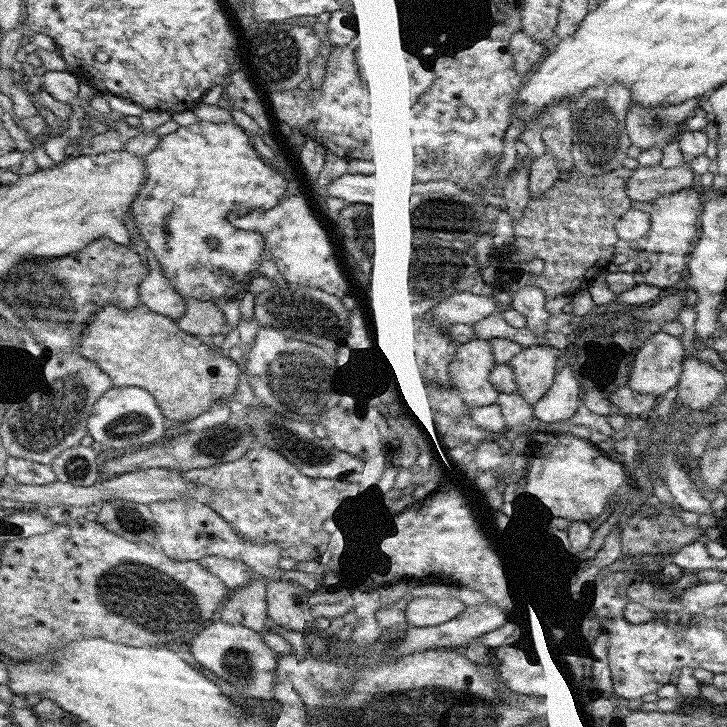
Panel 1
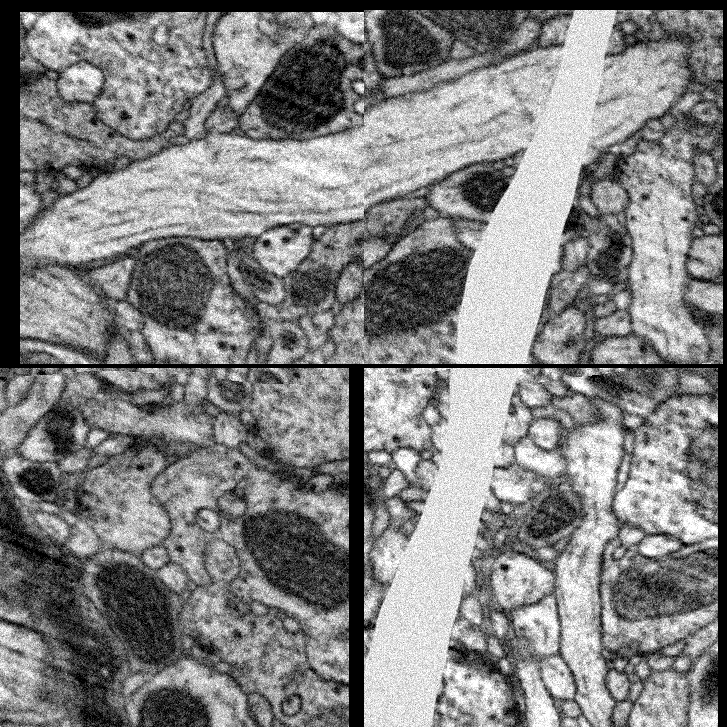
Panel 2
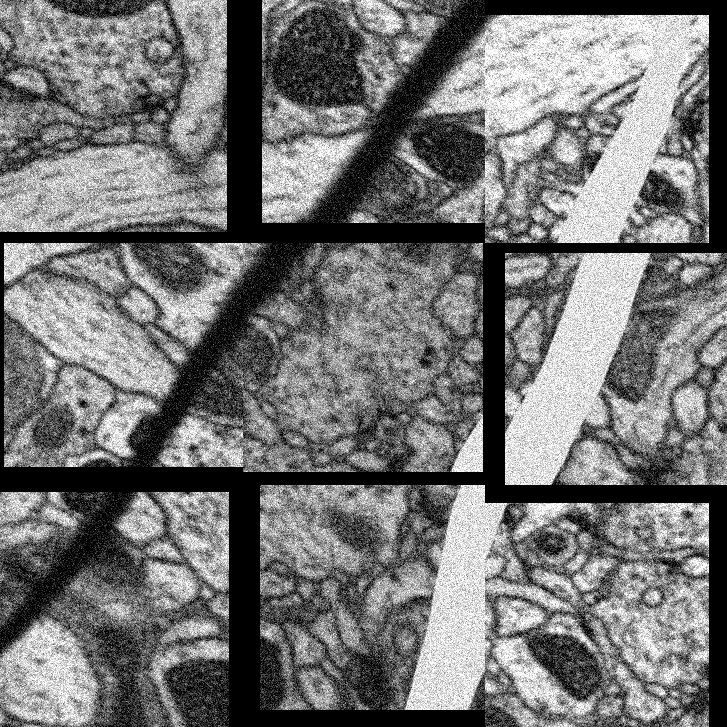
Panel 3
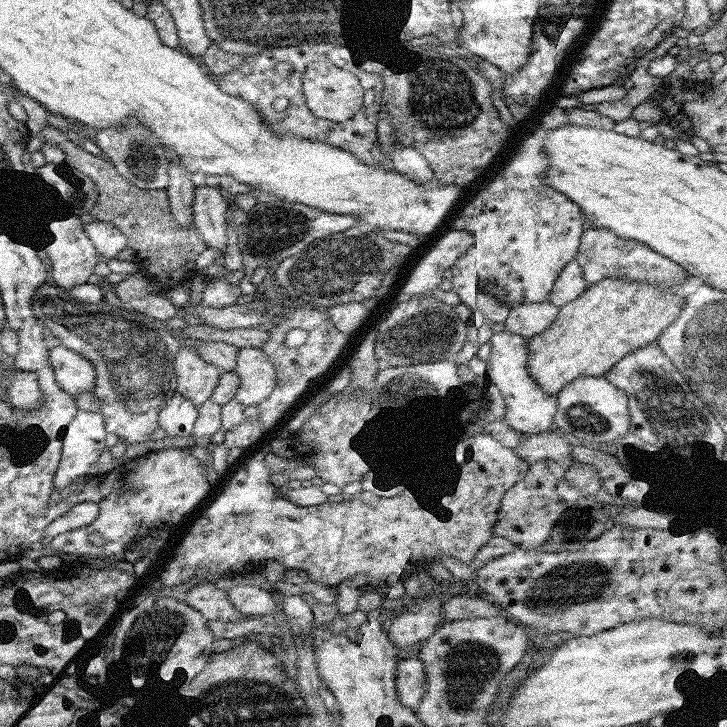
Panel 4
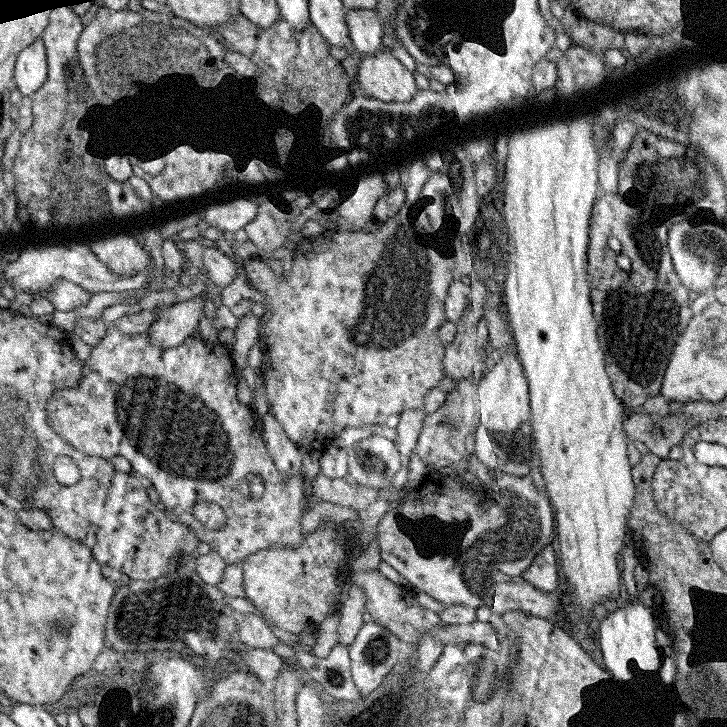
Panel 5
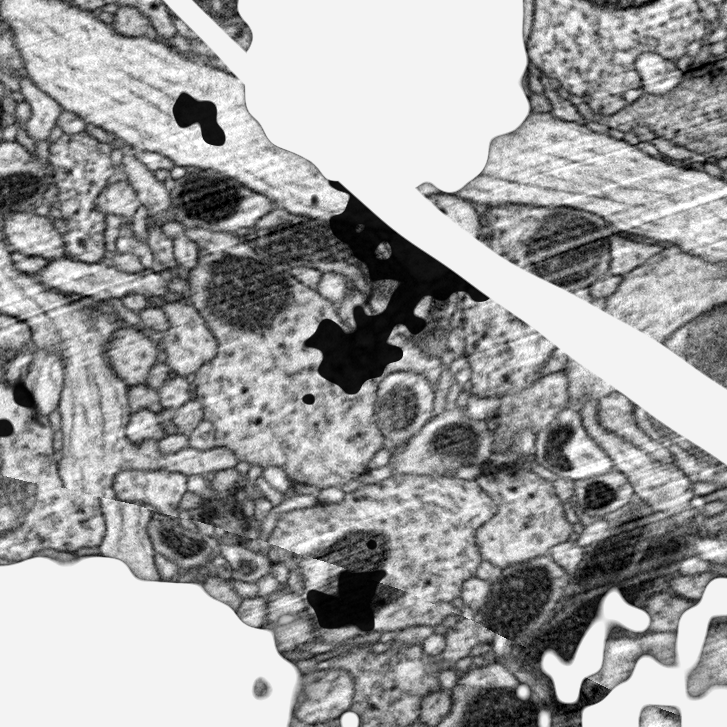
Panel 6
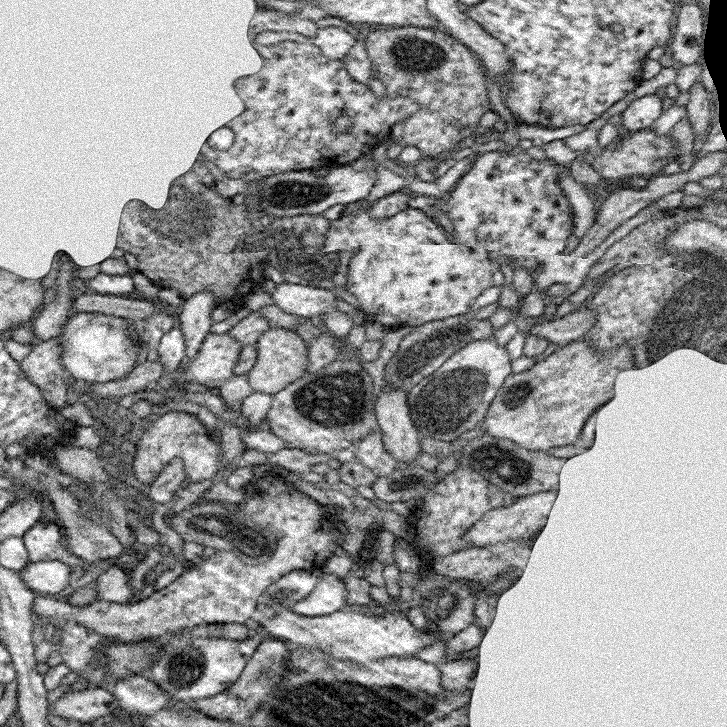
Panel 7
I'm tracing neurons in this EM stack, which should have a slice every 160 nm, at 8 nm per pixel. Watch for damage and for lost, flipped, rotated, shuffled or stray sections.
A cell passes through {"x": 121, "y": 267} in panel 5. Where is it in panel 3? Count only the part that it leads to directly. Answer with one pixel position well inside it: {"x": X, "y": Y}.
{"x": 514, "y": 617}

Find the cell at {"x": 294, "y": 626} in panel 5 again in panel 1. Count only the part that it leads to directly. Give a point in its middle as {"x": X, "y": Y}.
{"x": 185, "y": 530}

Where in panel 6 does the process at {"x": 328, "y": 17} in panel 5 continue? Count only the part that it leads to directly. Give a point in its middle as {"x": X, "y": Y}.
{"x": 95, "y": 281}

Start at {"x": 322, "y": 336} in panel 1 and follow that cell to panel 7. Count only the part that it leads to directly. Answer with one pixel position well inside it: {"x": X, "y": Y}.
{"x": 426, "y": 348}

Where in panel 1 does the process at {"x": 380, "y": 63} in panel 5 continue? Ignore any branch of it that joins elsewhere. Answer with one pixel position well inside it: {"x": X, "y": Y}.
{"x": 672, "y": 216}

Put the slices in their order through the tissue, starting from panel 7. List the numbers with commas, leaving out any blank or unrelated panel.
7, 1, 4, 3, 6, 2, 5

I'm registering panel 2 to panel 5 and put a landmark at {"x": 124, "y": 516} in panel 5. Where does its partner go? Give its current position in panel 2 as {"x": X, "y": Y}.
{"x": 242, "y": 634}

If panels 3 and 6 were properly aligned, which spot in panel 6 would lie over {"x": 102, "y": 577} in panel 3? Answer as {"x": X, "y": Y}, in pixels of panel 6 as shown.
{"x": 534, "y": 607}

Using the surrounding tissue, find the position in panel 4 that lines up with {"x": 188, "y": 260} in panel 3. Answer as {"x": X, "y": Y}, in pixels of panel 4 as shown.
{"x": 536, "y": 231}

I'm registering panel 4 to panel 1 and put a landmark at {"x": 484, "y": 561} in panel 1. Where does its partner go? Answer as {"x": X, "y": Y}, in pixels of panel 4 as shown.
{"x": 224, "y": 557}

